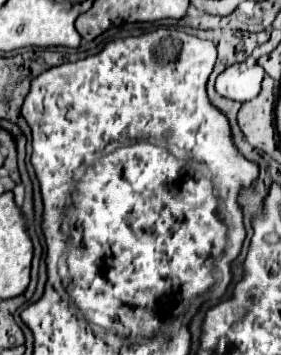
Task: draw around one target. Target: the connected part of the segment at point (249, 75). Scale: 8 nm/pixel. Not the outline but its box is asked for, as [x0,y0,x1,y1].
[216,63,264,101]

